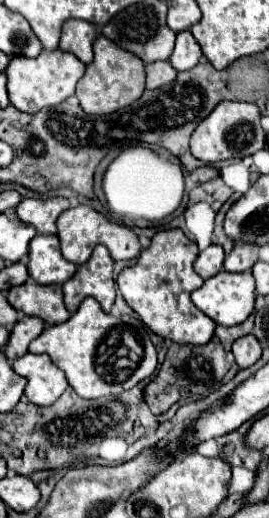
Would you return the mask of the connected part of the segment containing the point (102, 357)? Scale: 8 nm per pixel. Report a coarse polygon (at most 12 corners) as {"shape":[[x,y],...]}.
{"shape":[[93,297],[45,327],[47,353],[83,399],[147,379],[157,351],[145,325]]}

